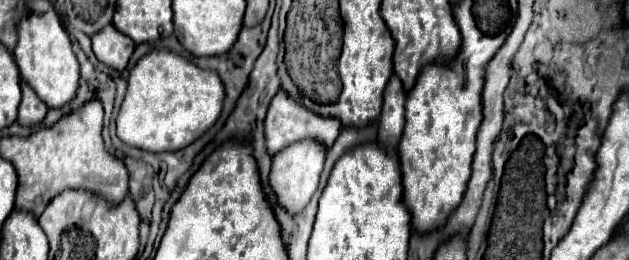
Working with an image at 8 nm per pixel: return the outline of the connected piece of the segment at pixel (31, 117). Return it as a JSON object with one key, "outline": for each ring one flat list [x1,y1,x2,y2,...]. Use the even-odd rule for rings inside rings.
{"outline":[[22,81,20,85,22,85,22,103,18,107,18,123,32,127,46,117,48,107,42,105,36,91,26,81]]}

